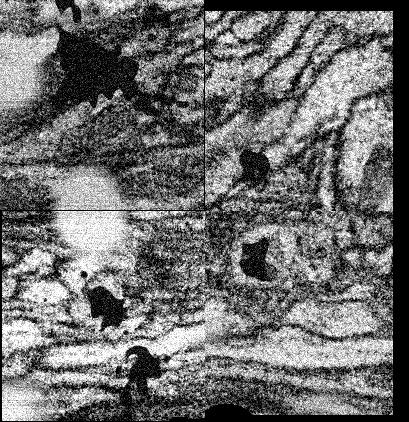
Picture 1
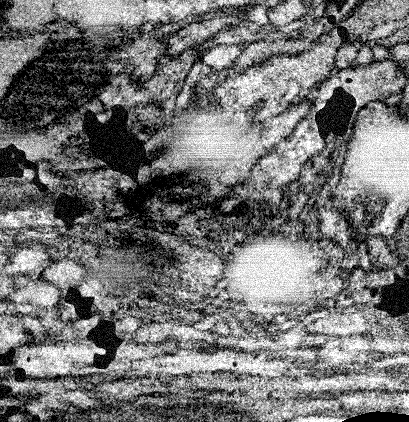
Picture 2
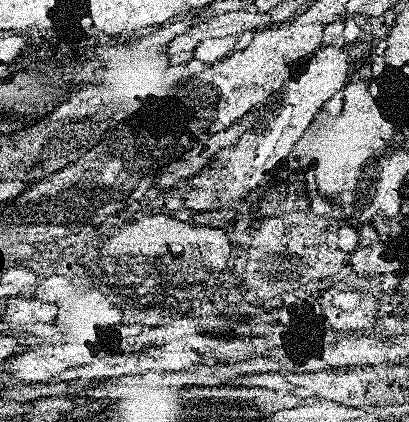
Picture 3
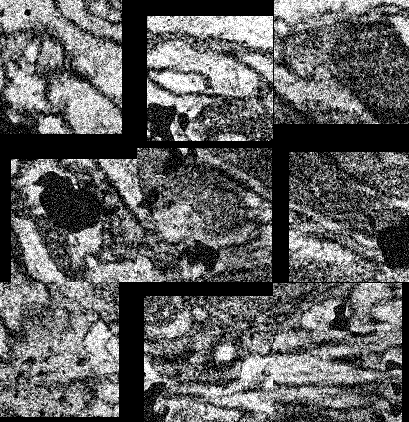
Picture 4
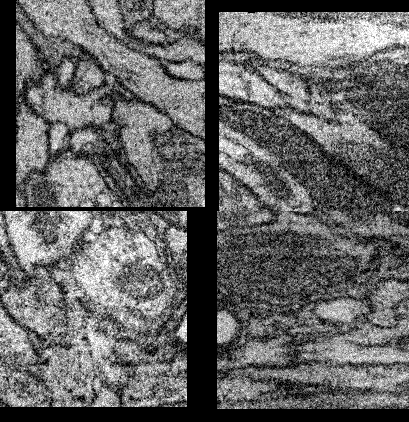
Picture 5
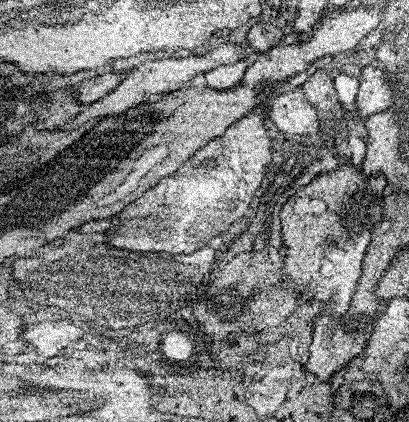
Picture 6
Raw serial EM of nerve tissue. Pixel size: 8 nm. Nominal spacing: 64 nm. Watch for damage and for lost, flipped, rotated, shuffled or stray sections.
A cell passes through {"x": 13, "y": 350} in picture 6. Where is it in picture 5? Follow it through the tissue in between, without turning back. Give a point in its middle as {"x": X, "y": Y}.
{"x": 389, "y": 291}

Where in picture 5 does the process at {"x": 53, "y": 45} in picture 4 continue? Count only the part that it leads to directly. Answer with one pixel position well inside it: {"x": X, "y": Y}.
{"x": 89, "y": 75}

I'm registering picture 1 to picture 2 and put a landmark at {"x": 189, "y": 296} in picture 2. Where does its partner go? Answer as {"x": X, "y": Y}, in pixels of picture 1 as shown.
{"x": 194, "y": 293}

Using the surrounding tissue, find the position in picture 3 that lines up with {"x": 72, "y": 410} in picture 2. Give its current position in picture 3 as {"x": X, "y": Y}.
{"x": 91, "y": 409}

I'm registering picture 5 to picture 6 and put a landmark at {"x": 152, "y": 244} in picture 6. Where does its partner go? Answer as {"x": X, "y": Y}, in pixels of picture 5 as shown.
{"x": 245, "y": 222}

